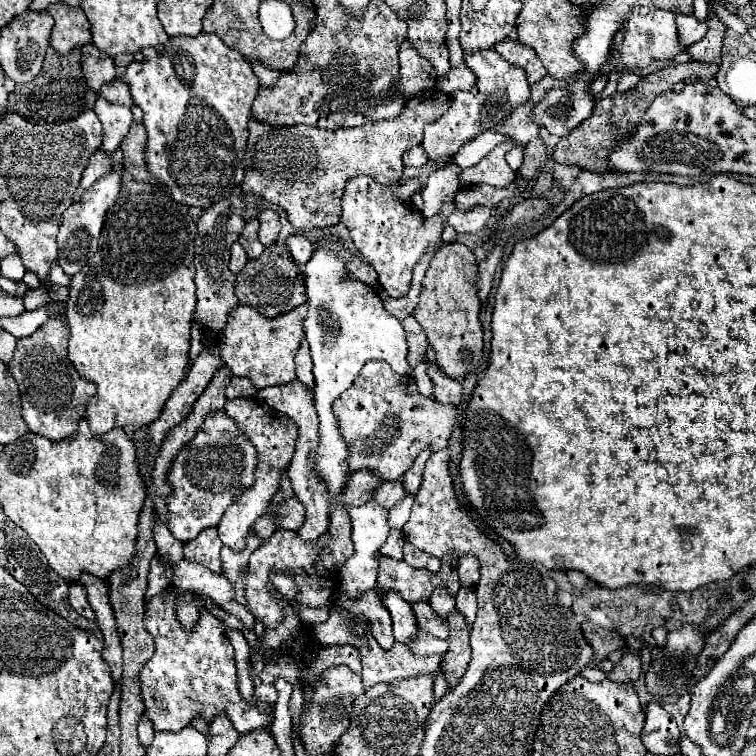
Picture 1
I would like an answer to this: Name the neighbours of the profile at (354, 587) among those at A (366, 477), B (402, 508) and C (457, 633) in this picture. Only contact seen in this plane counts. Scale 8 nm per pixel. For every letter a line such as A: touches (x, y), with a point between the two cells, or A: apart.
A: touches (358, 505)
B: touches (386, 520)
C: apart

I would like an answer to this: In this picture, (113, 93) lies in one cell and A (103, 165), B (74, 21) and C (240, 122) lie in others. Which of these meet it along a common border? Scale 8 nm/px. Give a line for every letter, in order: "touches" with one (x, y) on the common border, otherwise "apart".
A: apart
B: apart
C: touches (128, 88)

